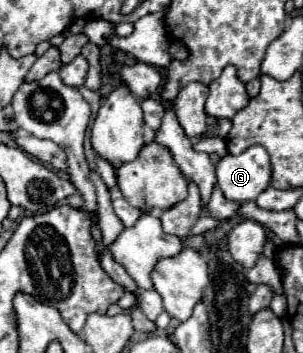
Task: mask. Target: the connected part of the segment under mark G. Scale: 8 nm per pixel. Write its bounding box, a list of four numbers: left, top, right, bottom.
[216,146,272,200]

